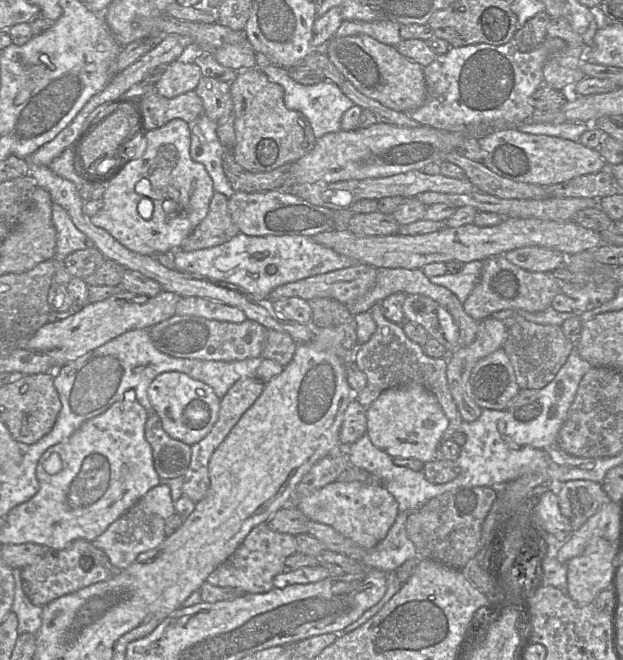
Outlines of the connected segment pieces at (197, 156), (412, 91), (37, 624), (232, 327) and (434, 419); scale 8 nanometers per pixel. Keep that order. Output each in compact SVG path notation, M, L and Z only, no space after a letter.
M201 115L188 123L191 158L202 163L213 181L215 192L230 197L235 193L222 167L225 147L217 136L217 123Z
M365 35L333 37L321 50L334 66L367 97L395 111L408 113L422 106L427 90L424 67L403 56L397 47Z
M21 569L13 570L15 595L12 611L18 617L18 632L37 634L42 625L43 606L34 605L23 590Z
M174 315L148 329L155 347L166 355L181 359L223 362L260 357L266 330L258 322L249 319L242 323L232 323L190 315Z
M420 384L387 389L366 409L367 435L372 444L392 458L415 458L423 463L437 459L437 449L449 420L437 398Z

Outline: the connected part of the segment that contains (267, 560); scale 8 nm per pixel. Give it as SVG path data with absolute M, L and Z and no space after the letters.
M267 523L255 526L229 558L207 577L214 586L232 587L245 593L266 593L274 588L273 578L283 572L287 557L297 552L296 535L280 533L269 528Z

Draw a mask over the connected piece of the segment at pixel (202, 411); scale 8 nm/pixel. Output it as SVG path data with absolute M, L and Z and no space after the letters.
M170 371L159 374L149 385L148 398L154 411L161 418L165 432L171 438L190 446L202 440L211 431L218 419L221 399L217 397L210 386L182 372Z

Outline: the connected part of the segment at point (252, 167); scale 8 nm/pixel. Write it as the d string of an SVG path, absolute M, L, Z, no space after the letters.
M259 68L237 71L237 76L230 83L233 103L234 130L236 142L233 150L235 161L244 169L252 172L268 172L286 164L292 164L309 153L317 138L308 118L297 110L290 110L284 104L284 89L272 82Z

